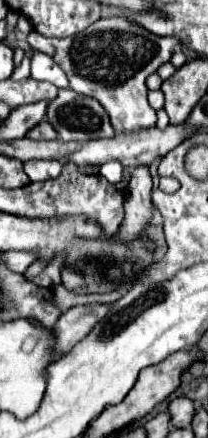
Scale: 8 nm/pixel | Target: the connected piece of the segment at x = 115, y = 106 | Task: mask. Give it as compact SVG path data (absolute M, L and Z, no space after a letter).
M104 17L92 23L84 33L66 39L48 39L36 31L26 37L28 45L36 51L50 55L66 73L70 87L80 93L94 97L108 111L116 133L136 131L142 127L156 125L156 111L148 105L146 77L172 57L172 49L180 45L176 37L160 37L150 33L128 17Z

